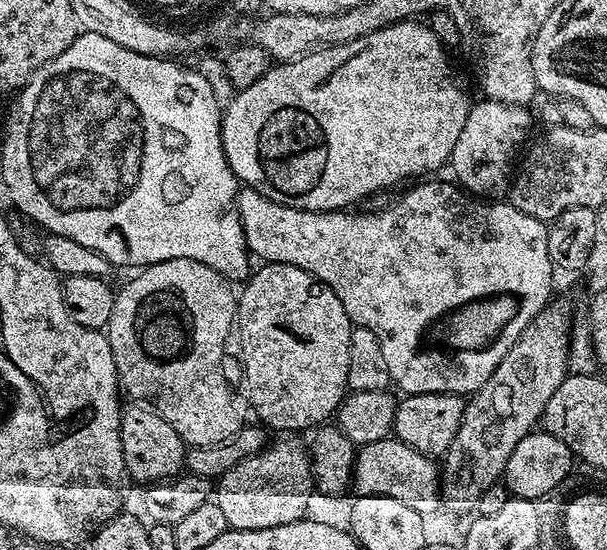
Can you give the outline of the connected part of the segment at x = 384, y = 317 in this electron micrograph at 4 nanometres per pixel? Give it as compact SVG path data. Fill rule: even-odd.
M420 181L412 187L400 200L392 201L388 207L378 212L370 213L357 213L358 215L351 215L351 210L345 209L343 211L303 211L302 209L294 209L293 207L287 207L281 203L275 203L270 201L266 197L262 197L262 193L253 191L251 189L244 189L236 196L236 212L240 214L240 221L242 223L242 229L244 230L244 236L248 242L249 252L253 256L256 255L260 258L260 261L264 263L289 263L294 265L298 269L306 269L315 279L320 279L333 293L338 297L338 301L342 301L342 309L346 309L346 313L352 318L353 324L358 327L365 327L370 329L370 333L374 333L374 337L378 337L378 345L382 345L382 359L386 361L386 369L388 370L388 378L393 384L396 383L401 387L401 392L404 395L425 395L426 393L434 393L435 395L459 395L461 397L471 397L475 395L478 389L482 389L482 385L486 385L486 381L490 381L490 373L494 373L494 369L498 369L498 361L502 361L502 357L506 357L506 353L510 349L510 345L514 345L514 341L518 341L518 337L523 331L527 329L532 323L532 318L540 312L540 310L549 303L553 298L554 292L552 292L552 275L554 276L554 268L550 261L550 253L546 249L546 237L548 236L548 229L545 220L535 219L530 217L526 213L522 213L518 208L512 206L507 201L492 201L487 205L489 207L483 207L483 202L477 201L472 197L464 197L468 199L460 199L461 192L458 190L455 182L449 181L449 183L424 183L428 181Z

